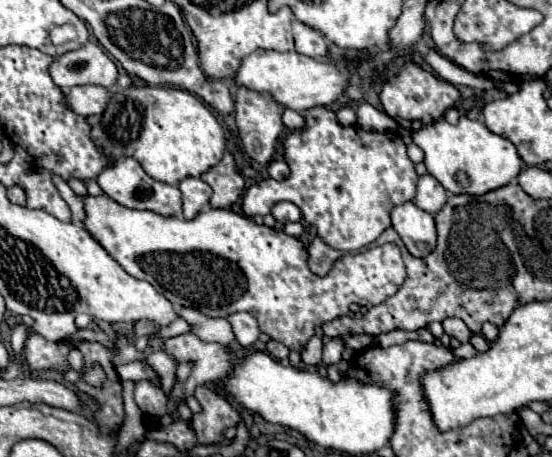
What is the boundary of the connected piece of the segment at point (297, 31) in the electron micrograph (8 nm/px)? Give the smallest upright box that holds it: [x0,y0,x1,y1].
[292,20,328,58]

